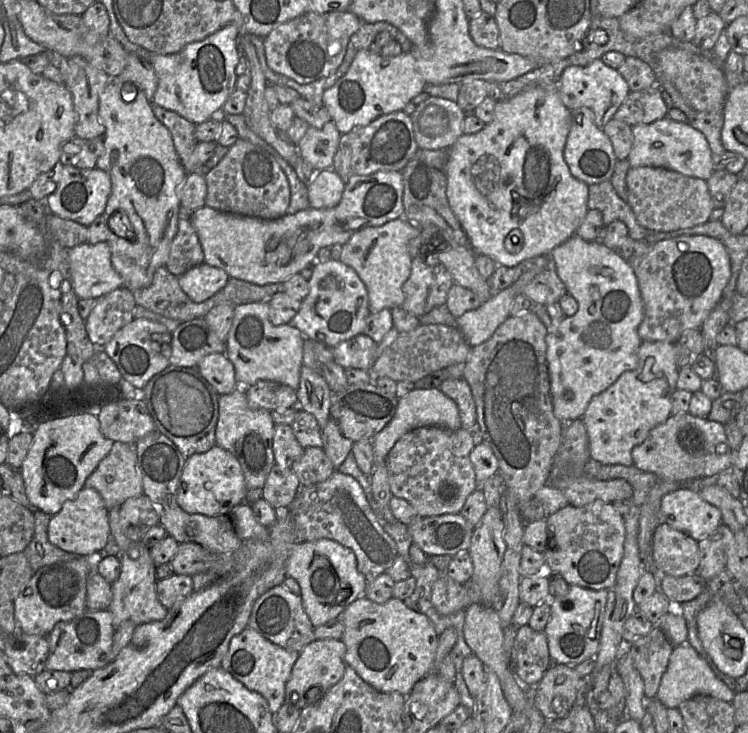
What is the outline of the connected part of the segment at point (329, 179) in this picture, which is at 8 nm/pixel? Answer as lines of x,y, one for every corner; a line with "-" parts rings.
333,168
317,170
312,182
307,186
310,207
328,209
337,206
345,184

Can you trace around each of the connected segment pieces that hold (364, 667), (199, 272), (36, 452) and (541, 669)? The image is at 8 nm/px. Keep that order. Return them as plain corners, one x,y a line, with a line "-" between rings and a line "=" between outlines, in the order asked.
361,596
337,619
345,627
346,664
378,691
407,696
415,683
432,671
440,636
425,614
409,608
403,600
392,597
380,604
=
204,262
178,277
178,282
192,301
201,303
225,287
229,278
223,269
=
89,409
70,412
48,418
36,425
32,444
20,467
27,498
35,509
50,516
57,514
66,501
76,498
87,478
111,451
114,441
103,435
98,417
93,412
=
520,626
514,641
516,653
515,676
525,687
535,687
551,667
547,637
530,626

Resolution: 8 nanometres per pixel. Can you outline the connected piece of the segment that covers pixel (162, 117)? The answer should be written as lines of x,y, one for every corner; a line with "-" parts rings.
152,102
152,110
156,118
169,130
180,163
187,174
202,172
204,175
209,171
203,167
195,167
191,164
191,155
198,141
195,138
196,125
185,119
175,111
165,109

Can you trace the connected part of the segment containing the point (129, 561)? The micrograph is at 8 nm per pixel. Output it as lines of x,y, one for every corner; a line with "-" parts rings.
141,542
131,543
129,547
119,554
121,572
119,577
111,584
112,601
108,611
113,616
113,626
116,628
124,621
133,621
139,624
161,621
168,609
163,606
156,593
156,565
151,558
150,549

